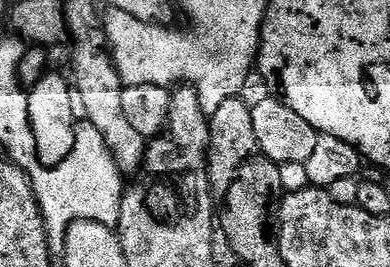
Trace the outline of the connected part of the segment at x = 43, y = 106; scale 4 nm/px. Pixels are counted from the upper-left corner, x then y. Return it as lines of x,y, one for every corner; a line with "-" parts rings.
30,46
22,53
22,61
18,67
18,79
23,85
29,86
34,84
34,89
28,92
28,118
30,119
30,129
32,130
32,138
36,142
36,154
38,161
42,163
42,167
58,168
68,158
68,154
72,154
74,143
76,142
76,125
74,125
74,108
76,112
76,100
72,95
72,84
69,79
66,80
56,73
50,72
42,80
42,75
46,72
46,52
47,49
42,46

